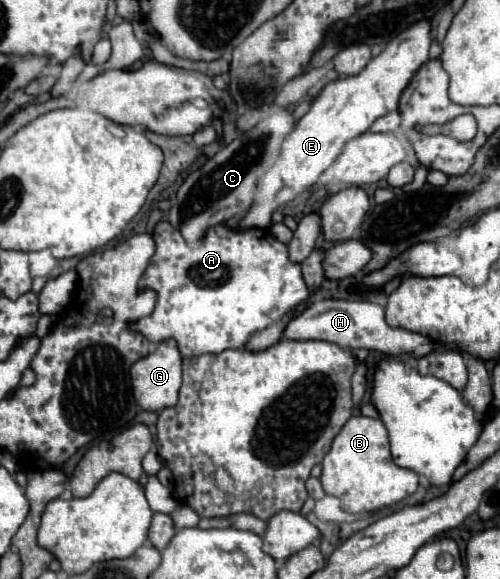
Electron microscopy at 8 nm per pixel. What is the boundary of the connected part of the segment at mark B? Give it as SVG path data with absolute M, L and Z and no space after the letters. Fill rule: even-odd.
M353 415L333 439L331 451L325 455L321 483L327 495L341 501L341 509L347 513L365 513L389 507L413 495L419 485L419 475L397 467L389 453L387 429L379 419Z

